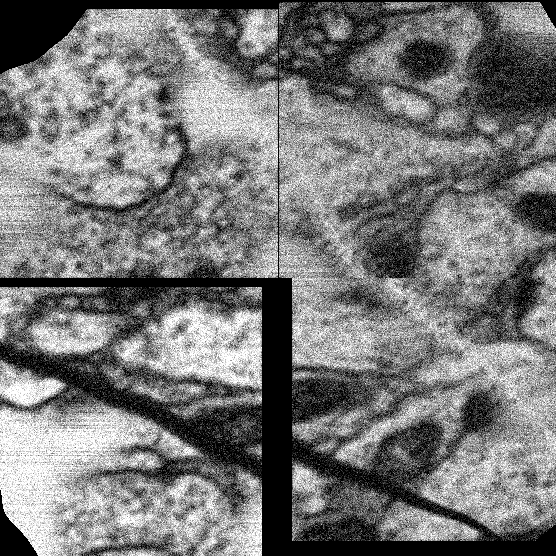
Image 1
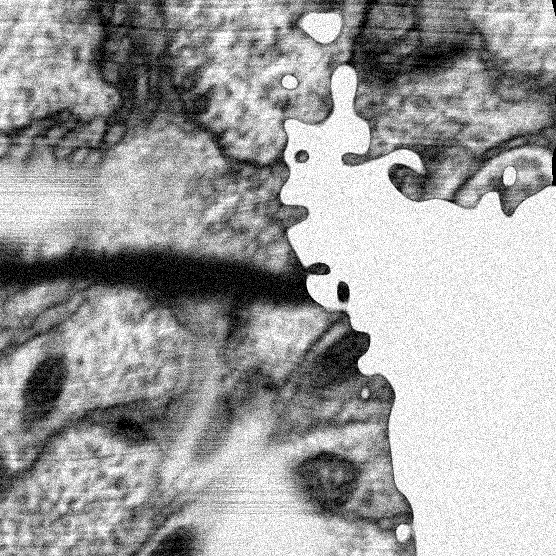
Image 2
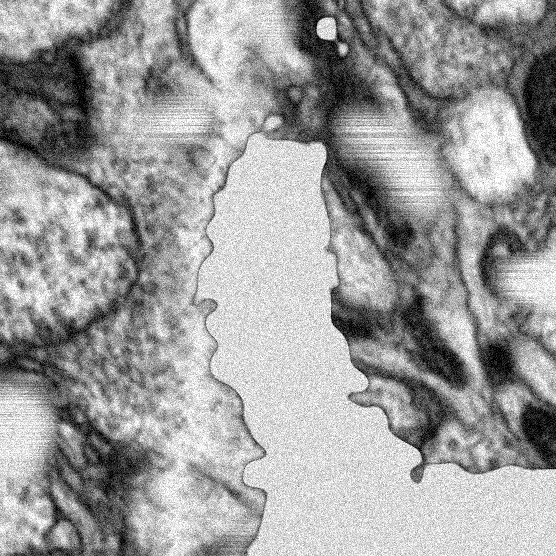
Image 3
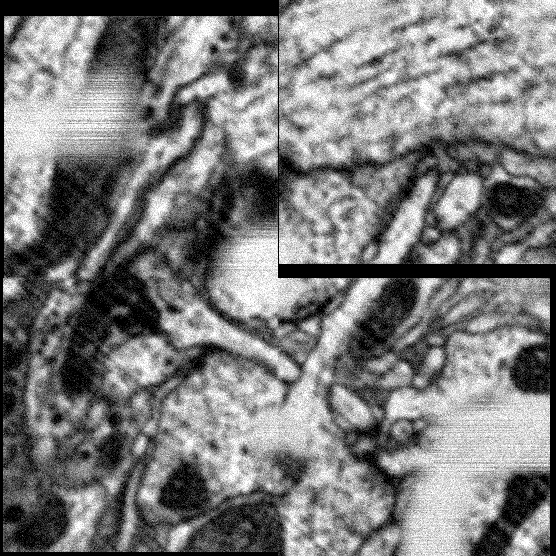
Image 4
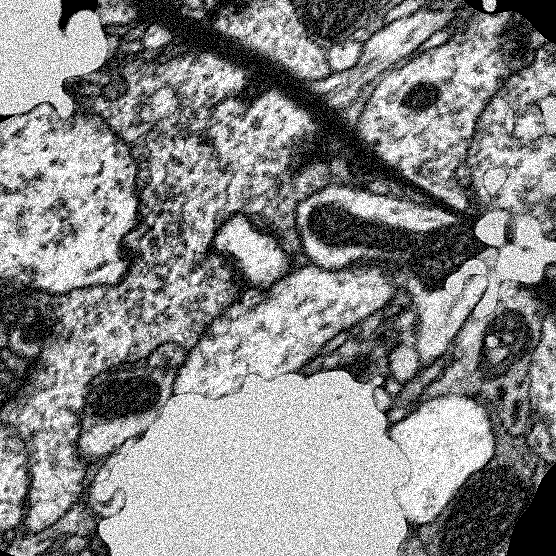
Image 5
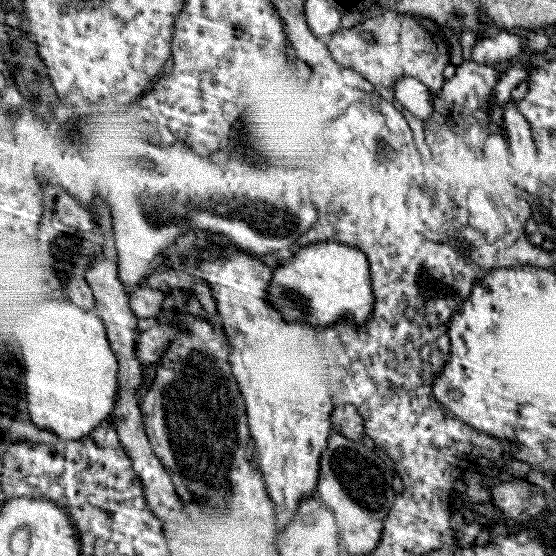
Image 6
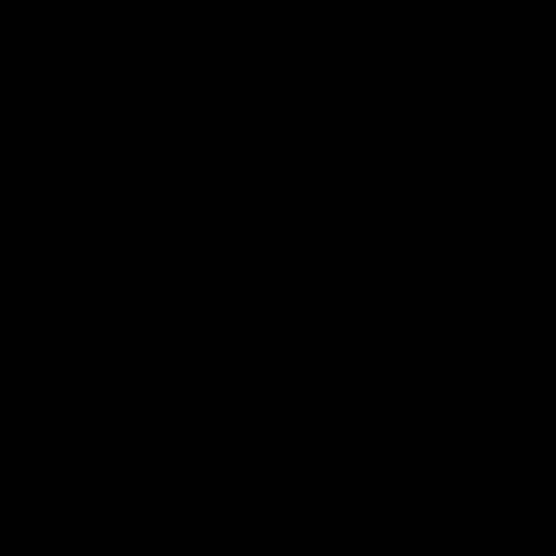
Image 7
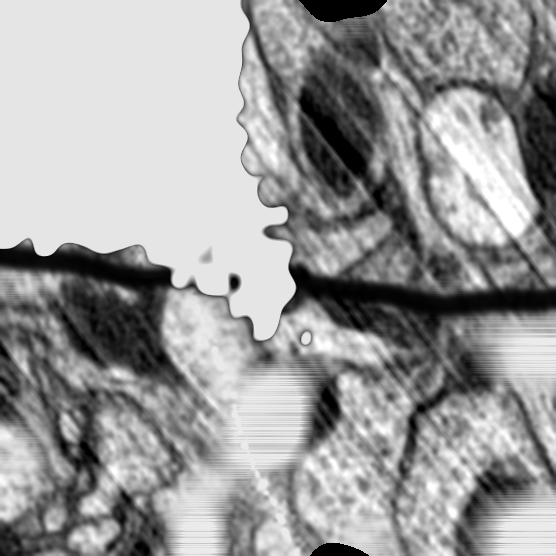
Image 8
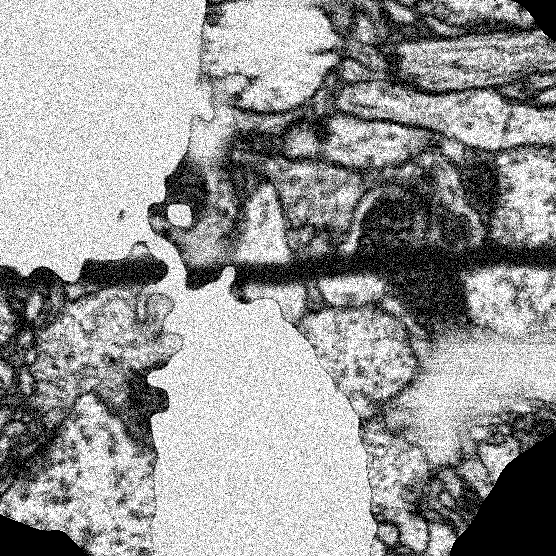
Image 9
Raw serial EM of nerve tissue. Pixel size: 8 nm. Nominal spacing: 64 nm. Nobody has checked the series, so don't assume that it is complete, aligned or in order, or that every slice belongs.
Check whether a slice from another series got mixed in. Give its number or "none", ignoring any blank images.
4

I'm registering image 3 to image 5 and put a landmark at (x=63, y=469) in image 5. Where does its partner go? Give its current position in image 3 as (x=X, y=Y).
(x=154, y=25)

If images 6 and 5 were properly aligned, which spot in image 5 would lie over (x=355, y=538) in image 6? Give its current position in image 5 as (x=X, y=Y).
(x=89, y=458)

